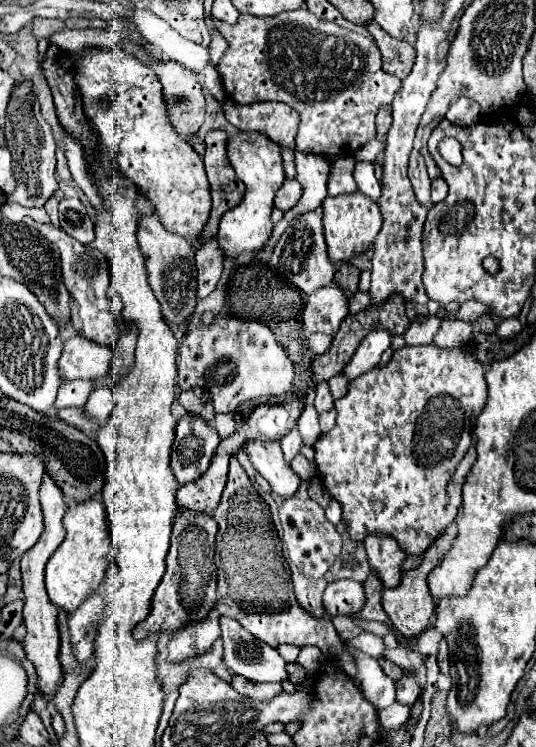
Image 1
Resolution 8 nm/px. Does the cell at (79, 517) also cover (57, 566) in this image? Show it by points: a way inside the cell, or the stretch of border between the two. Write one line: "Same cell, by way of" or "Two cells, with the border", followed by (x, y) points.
Same cell, by way of (81, 548)

